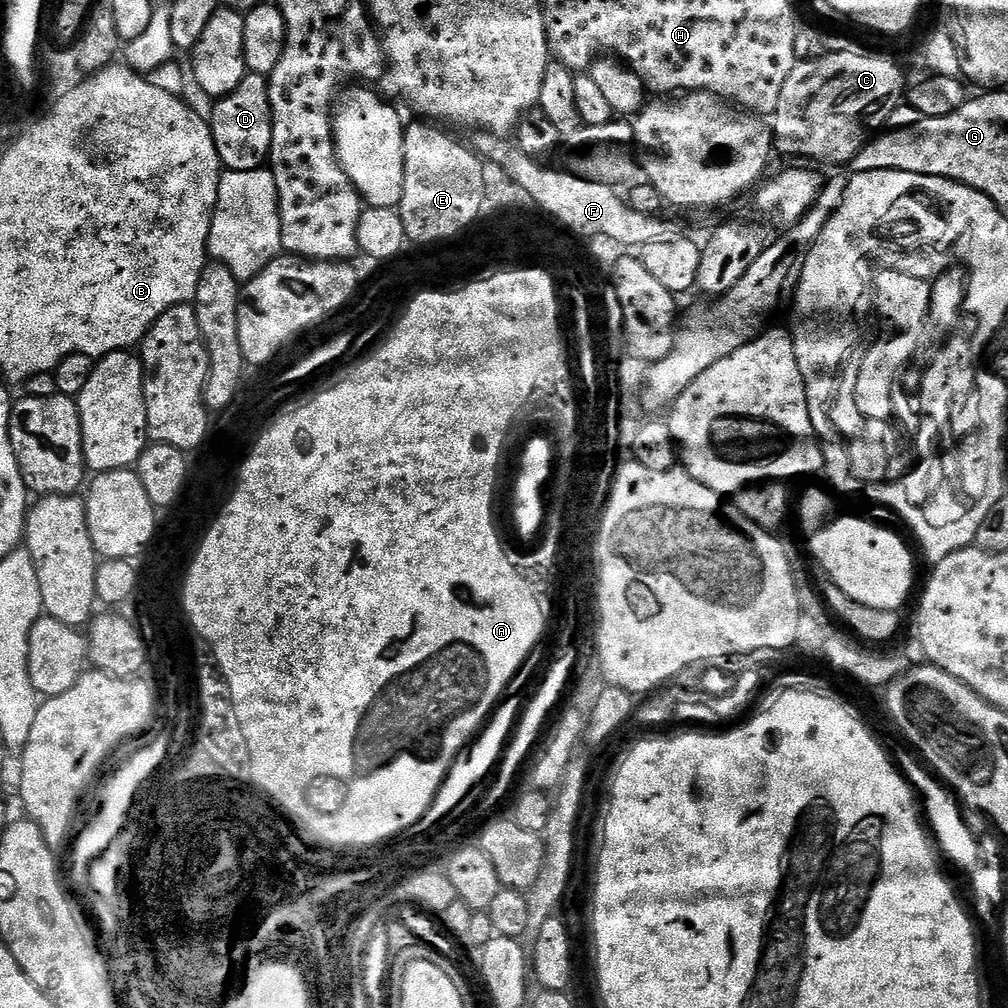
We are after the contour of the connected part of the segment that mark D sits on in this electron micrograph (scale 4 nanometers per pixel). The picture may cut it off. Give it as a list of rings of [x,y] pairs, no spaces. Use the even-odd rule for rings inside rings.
[[[248,72],[230,94],[215,101],[210,115],[214,146],[221,165],[230,171],[250,171],[265,167],[272,145],[272,107],[268,77]]]

